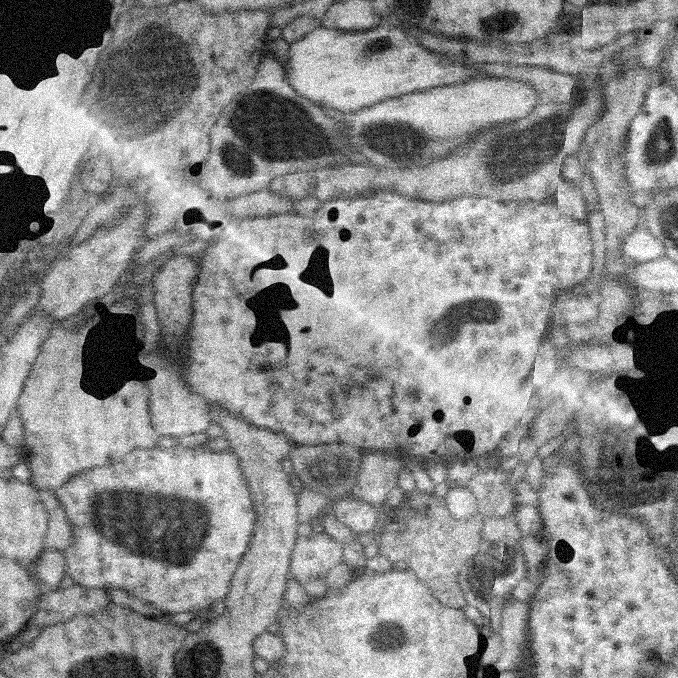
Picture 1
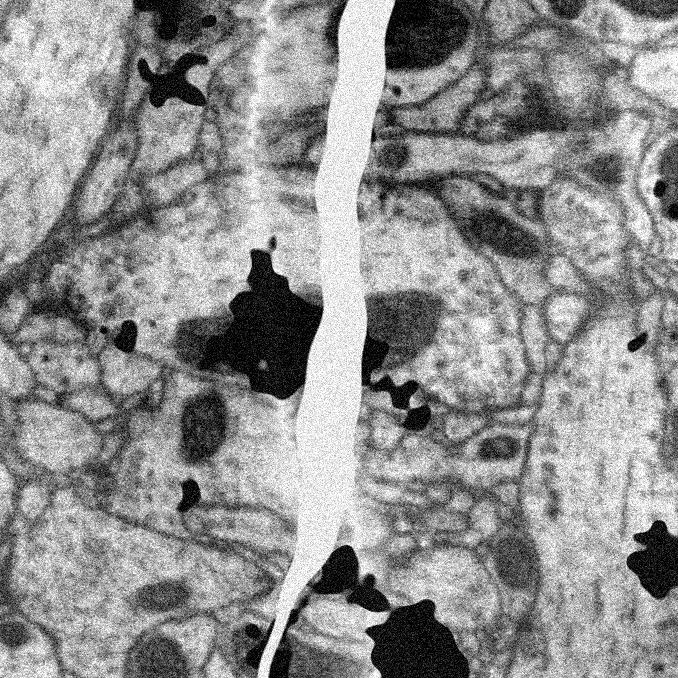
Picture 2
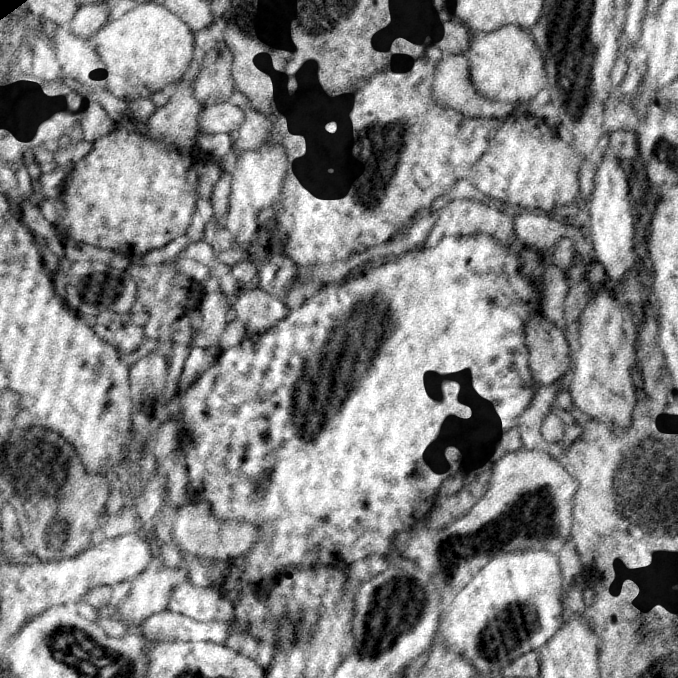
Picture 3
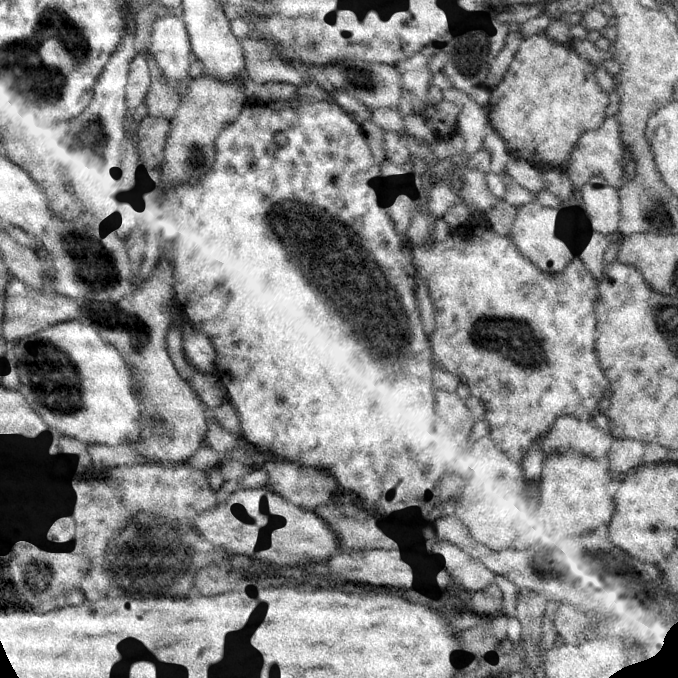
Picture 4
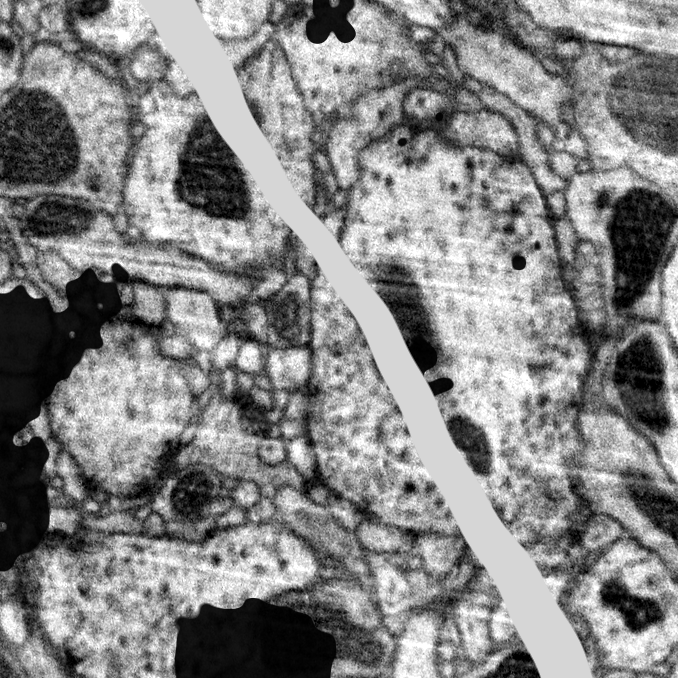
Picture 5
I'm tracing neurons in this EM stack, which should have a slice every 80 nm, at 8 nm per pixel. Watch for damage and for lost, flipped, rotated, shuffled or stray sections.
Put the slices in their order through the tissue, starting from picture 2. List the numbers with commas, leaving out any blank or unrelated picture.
2, 4, 3, 5, 1

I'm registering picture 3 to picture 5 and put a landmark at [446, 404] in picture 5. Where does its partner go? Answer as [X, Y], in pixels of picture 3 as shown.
[281, 447]

